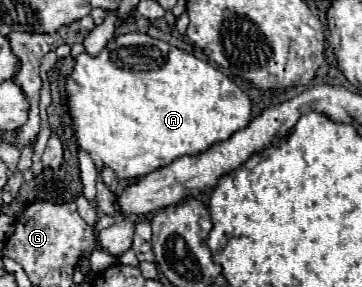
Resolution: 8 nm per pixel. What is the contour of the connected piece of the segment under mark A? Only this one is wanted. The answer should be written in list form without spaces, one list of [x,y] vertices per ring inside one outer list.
[[[124,33],[124,35],[116,35],[112,41],[108,41],[108,45],[96,55],[88,55],[86,51],[80,53],[74,61],[74,67],[72,67],[72,73],[66,77],[66,107],[68,107],[68,113],[72,117],[72,133],[74,133],[74,139],[78,143],[78,147],[82,151],[86,151],[94,165],[96,165],[96,171],[100,173],[104,167],[110,167],[120,181],[128,181],[128,179],[136,179],[136,177],[142,177],[158,167],[164,167],[168,163],[172,163],[174,159],[182,157],[182,155],[200,155],[204,153],[208,147],[212,147],[214,143],[220,143],[220,141],[226,141],[232,133],[244,129],[248,123],[250,123],[250,117],[252,117],[252,105],[250,105],[250,99],[248,95],[232,81],[228,79],[222,71],[218,71],[214,65],[186,53],[186,51],[180,51],[160,39],[152,39],[144,33]]]

